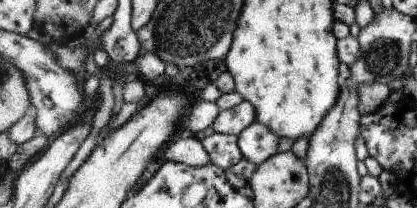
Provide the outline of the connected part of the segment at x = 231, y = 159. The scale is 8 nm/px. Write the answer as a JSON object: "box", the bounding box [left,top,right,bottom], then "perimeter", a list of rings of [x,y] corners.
{"box":[202,132,244,170],"perimeter":[[[214,132],[208,137],[202,137],[206,151],[210,153],[211,161],[225,170],[234,167],[244,155],[238,145],[239,136]]]}

